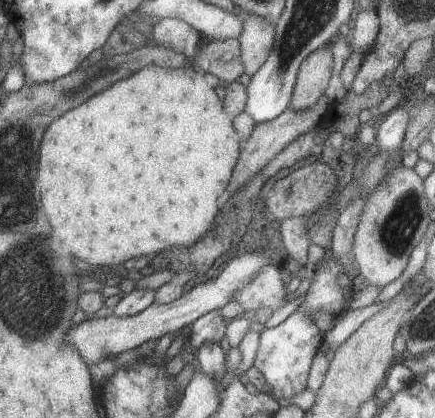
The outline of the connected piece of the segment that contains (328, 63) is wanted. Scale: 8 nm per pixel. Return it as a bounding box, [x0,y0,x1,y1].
[289,46,334,111]

